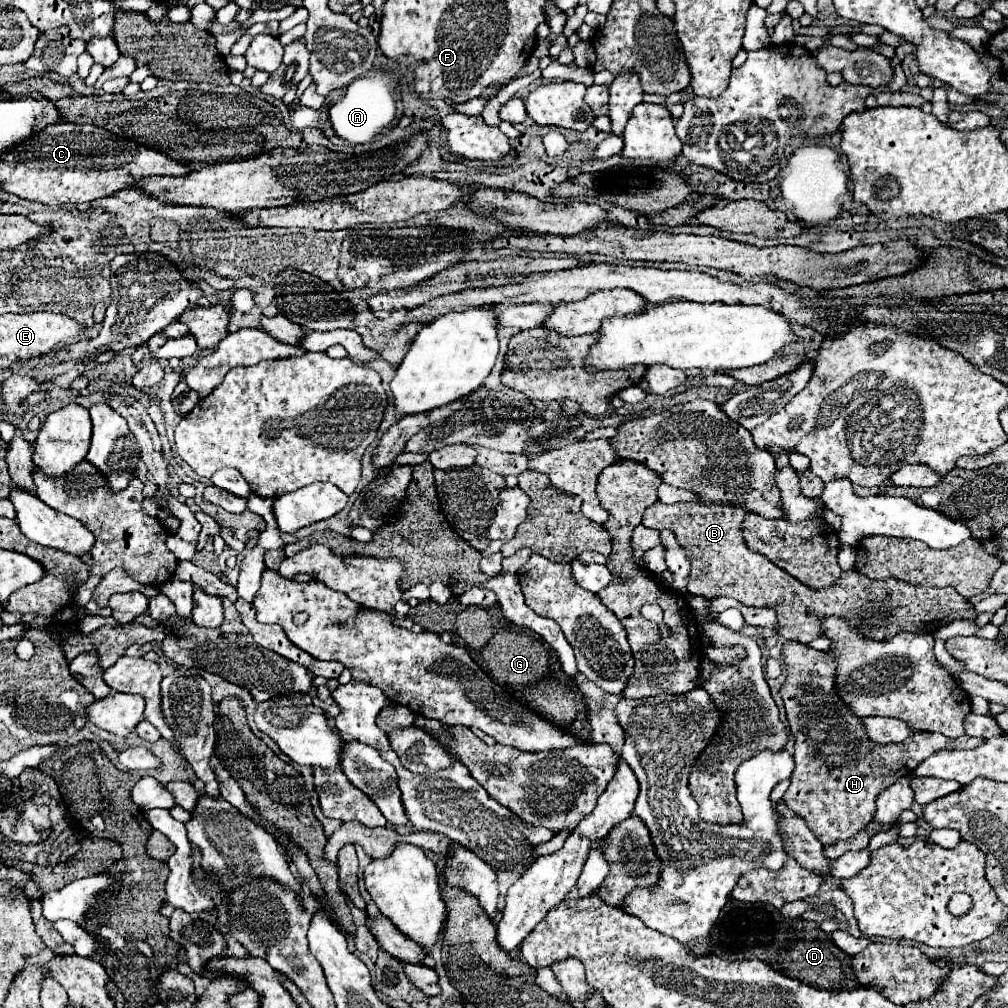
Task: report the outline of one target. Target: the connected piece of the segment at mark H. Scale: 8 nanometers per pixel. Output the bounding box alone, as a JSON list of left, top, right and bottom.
[780,640,984,846]

